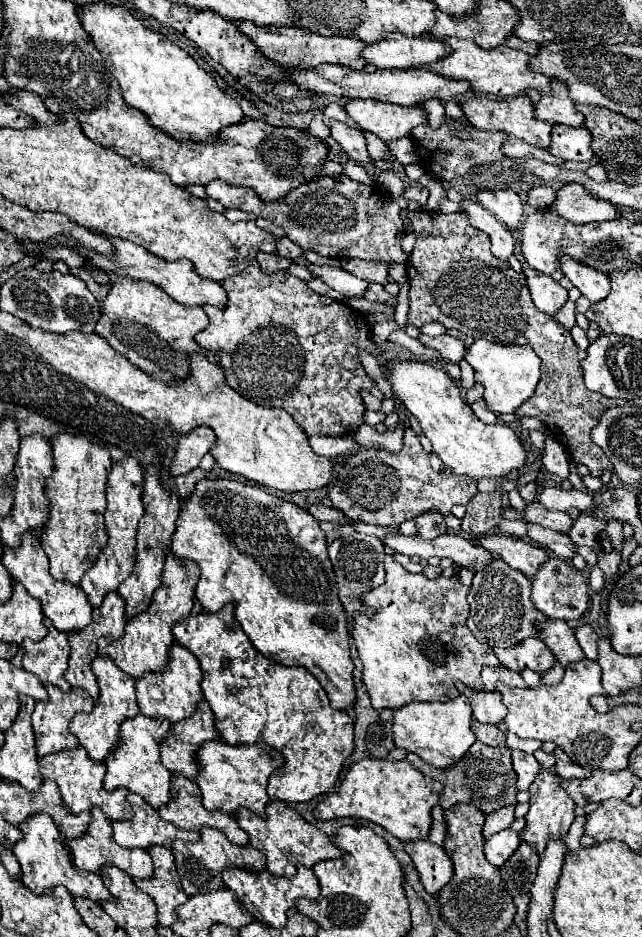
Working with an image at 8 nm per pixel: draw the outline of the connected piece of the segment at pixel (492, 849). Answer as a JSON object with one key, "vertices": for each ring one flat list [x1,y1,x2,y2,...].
{"vertices":[[506,829,506,831,500,831,486,839,484,855,490,865,500,867,516,851,518,845,520,845,520,837,512,829]]}

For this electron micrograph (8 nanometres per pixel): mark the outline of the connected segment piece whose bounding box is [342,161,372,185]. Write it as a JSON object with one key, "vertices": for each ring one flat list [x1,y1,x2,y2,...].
{"vertices":[[352,161,344,163,344,165,342,165,342,173,344,173,346,177,350,177,350,179,356,179,356,181,364,181,364,183,370,183,370,185,372,185,372,179,368,177,366,169,364,169,362,165,358,165,358,163,352,163]]}

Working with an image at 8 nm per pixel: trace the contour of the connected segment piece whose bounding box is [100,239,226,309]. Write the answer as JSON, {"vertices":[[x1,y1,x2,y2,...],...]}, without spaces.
{"vertices":[[110,239,110,241,112,241,112,245,116,245,116,257,112,257,112,261,104,261,104,257,100,257,100,265,104,265,104,269,108,269,108,273,136,279,136,281,150,281,156,287,160,287,164,293,168,293,174,301,188,305,188,307,192,307,192,305,214,305,218,309,226,307,226,291,220,287,220,283,204,281,192,269,190,261,186,261,186,259,164,261,132,241,124,241,124,239]]}

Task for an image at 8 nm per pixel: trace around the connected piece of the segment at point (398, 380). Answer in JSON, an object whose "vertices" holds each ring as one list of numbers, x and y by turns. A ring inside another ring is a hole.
{"vertices":[[398,361,394,363,386,373,386,379,390,381,394,393,402,399,402,403,408,407,408,411,418,419,420,427,424,429,424,435,432,443,432,451,444,461,446,467,452,469,454,475,468,475,476,481,488,477,488,479,504,479,510,471,518,471,526,463,526,451,518,439,518,435,506,425,506,423,482,423,470,409,470,405,460,397,460,387,438,367,430,363,418,363,418,361]]}

